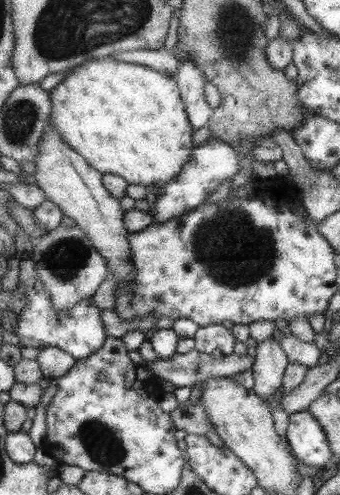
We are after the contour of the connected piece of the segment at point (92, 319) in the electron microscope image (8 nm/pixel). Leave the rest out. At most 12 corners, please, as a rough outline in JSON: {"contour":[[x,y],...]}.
{"contour":[[33,260],[19,280],[26,309],[21,346],[57,347],[77,360],[103,348],[102,310],[92,298],[55,310]]}

